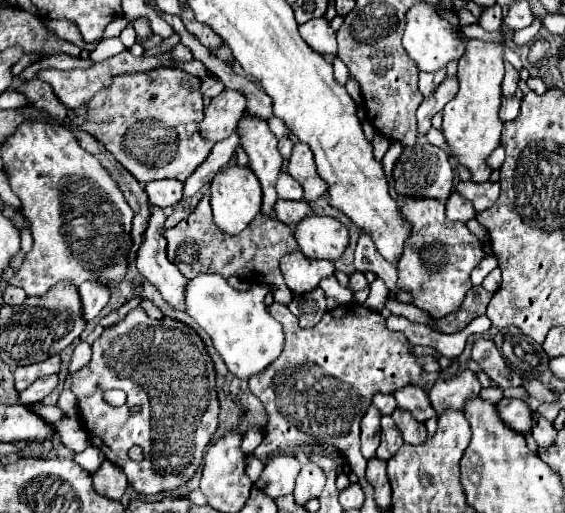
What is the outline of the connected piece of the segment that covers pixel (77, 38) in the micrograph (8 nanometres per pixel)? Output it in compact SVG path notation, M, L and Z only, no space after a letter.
M44 18L45 26L57 34L58 38L69 41L82 49L93 51L97 43L86 43L77 29L76 25L69 20L49 20Z

